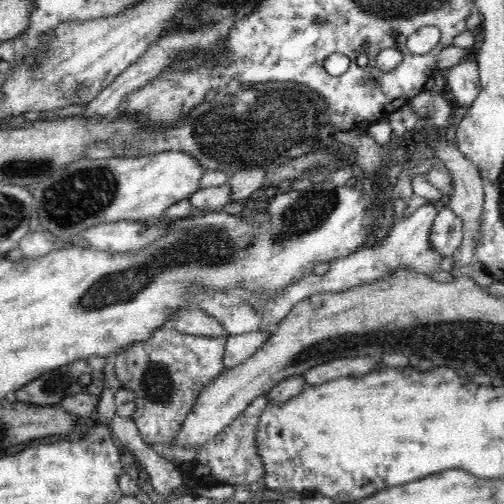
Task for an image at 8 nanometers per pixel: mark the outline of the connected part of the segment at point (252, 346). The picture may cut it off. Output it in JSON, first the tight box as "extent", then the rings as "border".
{"extent":[223,332,272,369],"border":[[[247,332],[246,334],[228,335],[223,354],[226,369],[242,364],[249,359],[272,332]]]}

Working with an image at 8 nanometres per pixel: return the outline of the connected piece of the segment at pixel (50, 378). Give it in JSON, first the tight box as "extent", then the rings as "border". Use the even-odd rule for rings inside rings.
{"extent":[16,360,103,405],"border":[[[76,360],[62,368],[46,371],[16,392],[20,402],[34,405],[57,405],[61,398],[74,394],[100,396],[103,391],[102,373],[92,369],[87,360]]]}

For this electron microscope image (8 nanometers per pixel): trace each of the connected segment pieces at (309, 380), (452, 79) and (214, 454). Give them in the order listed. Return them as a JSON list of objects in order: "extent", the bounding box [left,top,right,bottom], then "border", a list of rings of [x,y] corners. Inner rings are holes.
[{"extent":[304,357,382,386],"border":[[[372,357],[337,358],[309,368],[304,374],[307,385],[316,386],[340,377],[361,377],[382,365]]]},{"extent":[445,57,481,108],"border":[[[476,57],[460,60],[456,66],[445,71],[448,86],[454,94],[455,108],[470,108],[481,89],[479,66]]]},{"extent":[187,395,270,486],"border":[[[263,395],[256,398],[252,405],[249,406],[228,424],[220,435],[214,440],[210,440],[204,446],[195,447],[197,457],[187,466],[190,466],[188,476],[194,482],[194,486],[214,485],[214,484],[242,484],[248,485],[254,480],[258,480],[265,475],[264,463],[258,456],[256,449],[256,430],[262,413],[270,405],[270,398]]]}]

